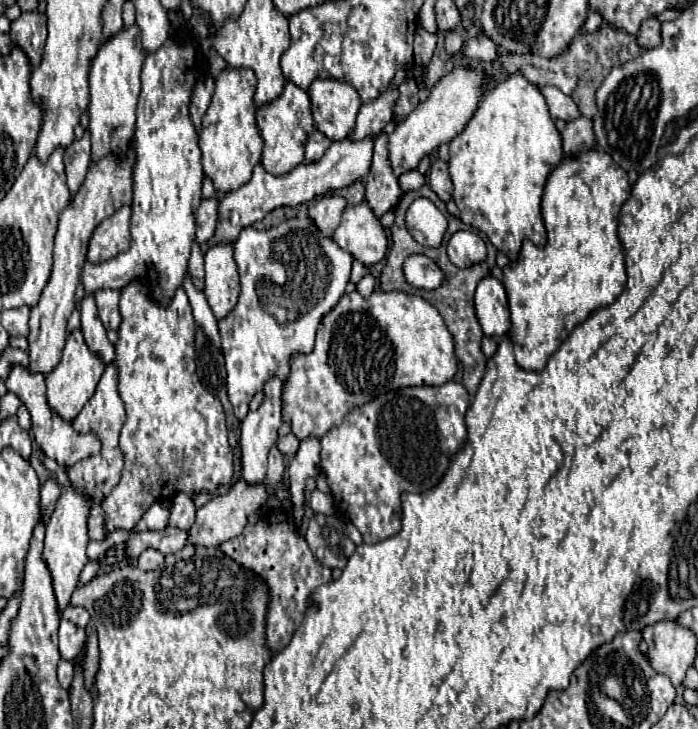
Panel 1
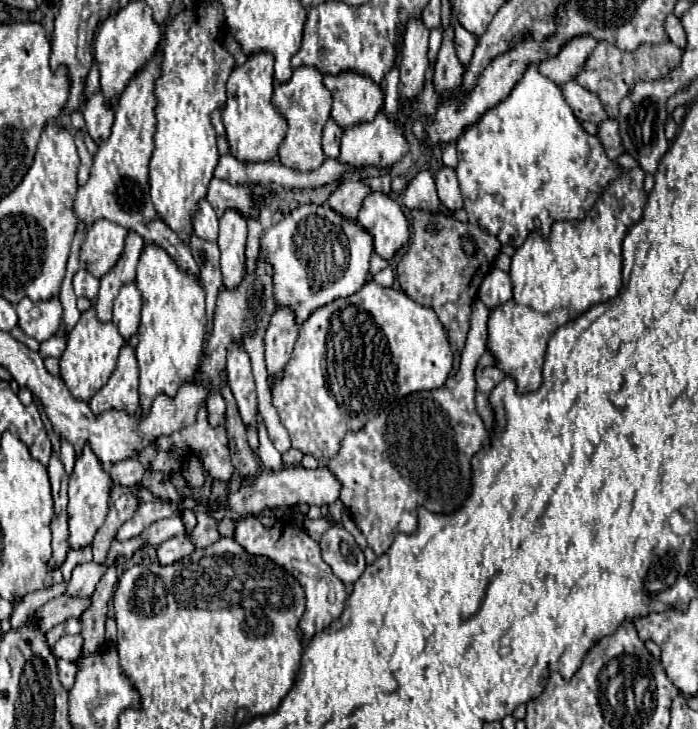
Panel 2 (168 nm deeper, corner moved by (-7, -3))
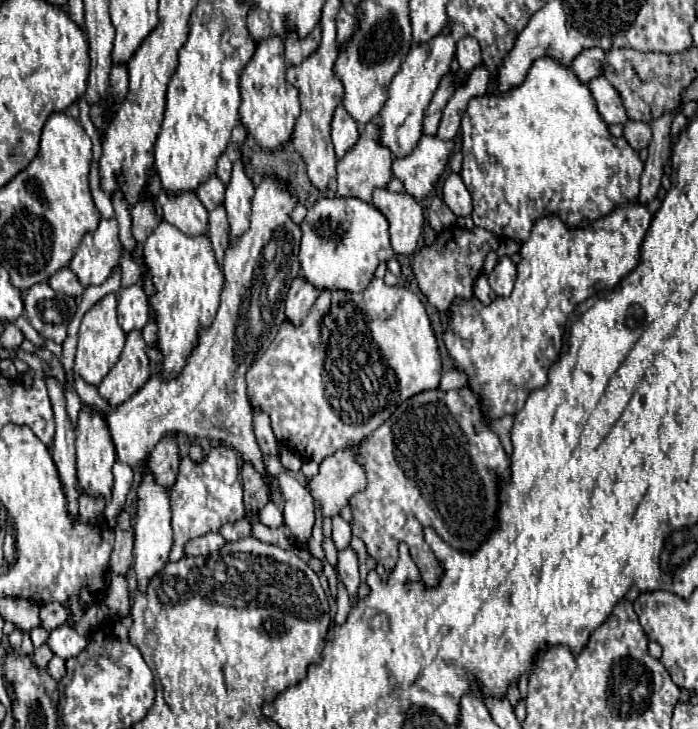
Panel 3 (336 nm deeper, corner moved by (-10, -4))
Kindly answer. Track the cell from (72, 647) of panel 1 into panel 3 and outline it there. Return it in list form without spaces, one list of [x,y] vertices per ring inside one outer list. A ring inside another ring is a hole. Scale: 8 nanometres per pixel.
[[[60,625],[58,629],[54,629],[46,641],[52,649],[54,655],[62,657],[62,659],[72,659],[76,657],[78,653],[82,653],[88,645],[88,639],[78,635],[74,627],[68,627],[68,625]]]

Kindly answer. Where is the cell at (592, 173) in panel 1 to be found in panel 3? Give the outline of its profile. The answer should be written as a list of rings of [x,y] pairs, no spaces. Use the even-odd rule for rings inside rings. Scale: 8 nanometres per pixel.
[[[626,201],[606,217],[600,217],[588,227],[578,229],[570,229],[558,215],[544,216],[534,223],[530,239],[522,243],[518,277],[510,297],[496,297],[486,307],[482,307],[482,303],[472,297],[470,301],[458,301],[452,307],[452,319],[448,321],[444,333],[446,349],[452,355],[456,367],[470,375],[470,389],[478,399],[482,397],[488,403],[490,417],[518,413],[524,407],[528,395],[548,383],[548,369],[558,359],[562,349],[568,315],[578,307],[578,303],[586,301],[594,293],[614,289],[638,265],[638,245],[642,243],[650,221],[652,215],[640,201]],[[536,253],[544,253],[544,259],[536,259]]]

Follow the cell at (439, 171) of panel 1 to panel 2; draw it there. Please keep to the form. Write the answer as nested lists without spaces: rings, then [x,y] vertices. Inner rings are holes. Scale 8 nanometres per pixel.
[[[441,168],[437,178],[435,178],[435,184],[437,184],[439,200],[451,212],[463,208],[463,198],[461,198],[461,192],[459,192],[459,182],[457,182],[457,176],[455,176],[453,168]]]

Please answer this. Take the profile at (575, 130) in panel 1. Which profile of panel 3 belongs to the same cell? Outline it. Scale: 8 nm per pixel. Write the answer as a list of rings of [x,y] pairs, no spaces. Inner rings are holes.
[[[626,121],[624,123],[624,139],[628,141],[628,145],[634,151],[648,147],[650,137],[652,137],[652,131],[650,131],[648,123],[638,123],[638,121]]]

